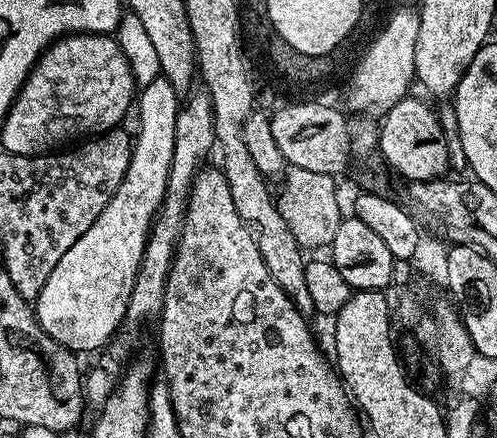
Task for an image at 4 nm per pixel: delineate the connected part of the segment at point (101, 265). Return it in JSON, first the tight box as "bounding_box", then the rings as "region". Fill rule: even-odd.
{"bounding_box":[33,77,180,353],"region":[[[160,77],[137,92],[136,106],[140,113],[140,129],[133,140],[130,164],[124,173],[124,181],[120,181],[120,189],[116,189],[108,205],[104,205],[100,217],[96,217],[93,225],[78,238],[76,245],[72,245],[72,249],[68,249],[68,253],[64,253],[64,257],[56,261],[56,269],[52,269],[48,281],[44,281],[44,289],[40,289],[33,304],[38,324],[44,329],[44,333],[48,333],[52,341],[75,353],[98,350],[101,352],[114,338],[115,331],[122,326],[128,309],[128,297],[132,297],[132,285],[136,281],[136,273],[144,257],[146,238],[150,236],[150,225],[166,196],[180,93],[170,82]]]}

